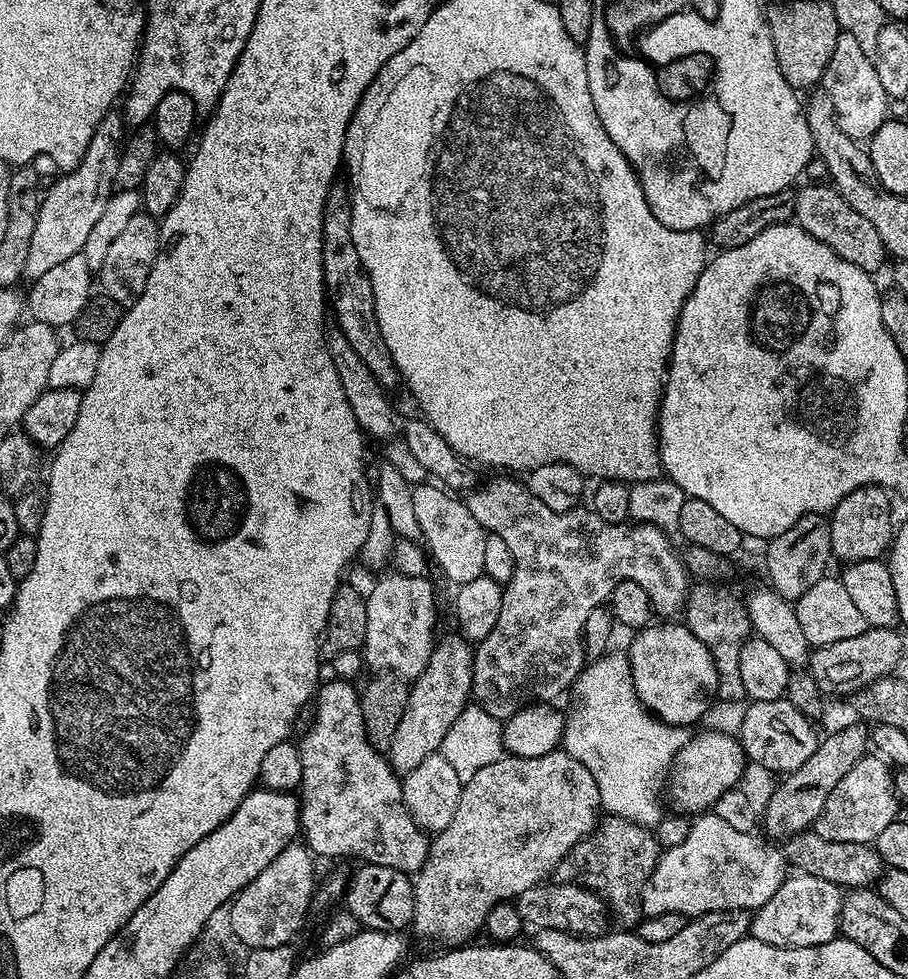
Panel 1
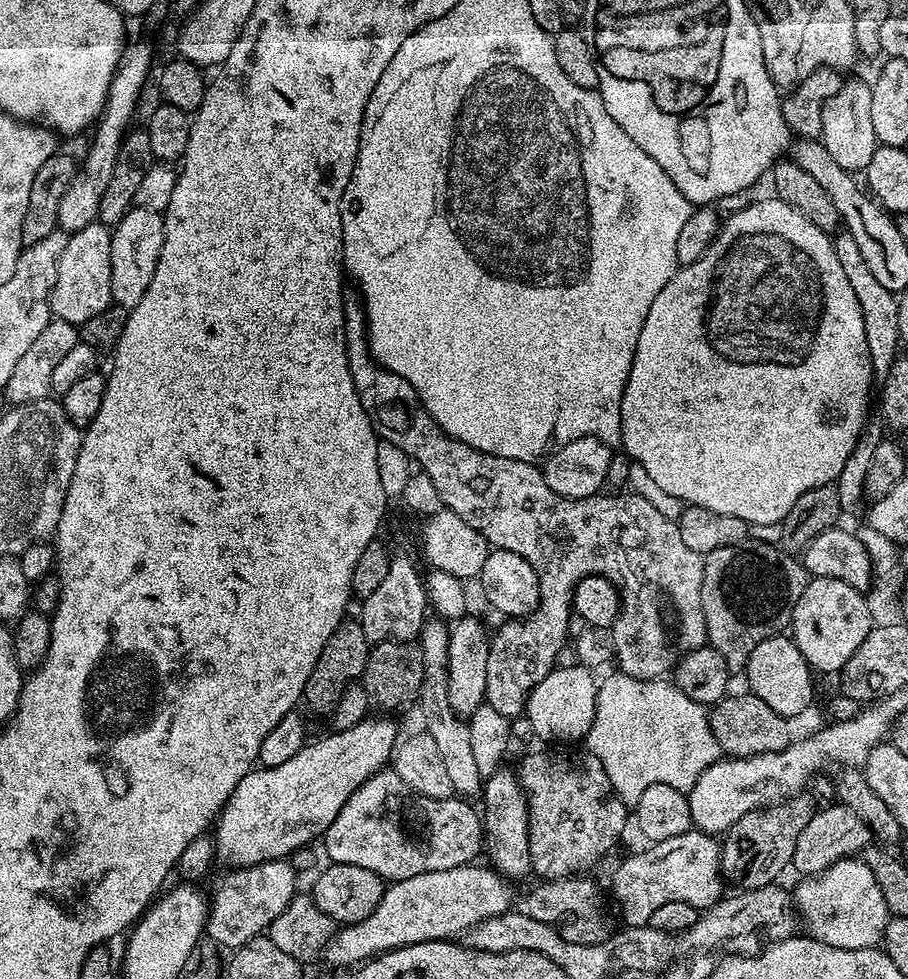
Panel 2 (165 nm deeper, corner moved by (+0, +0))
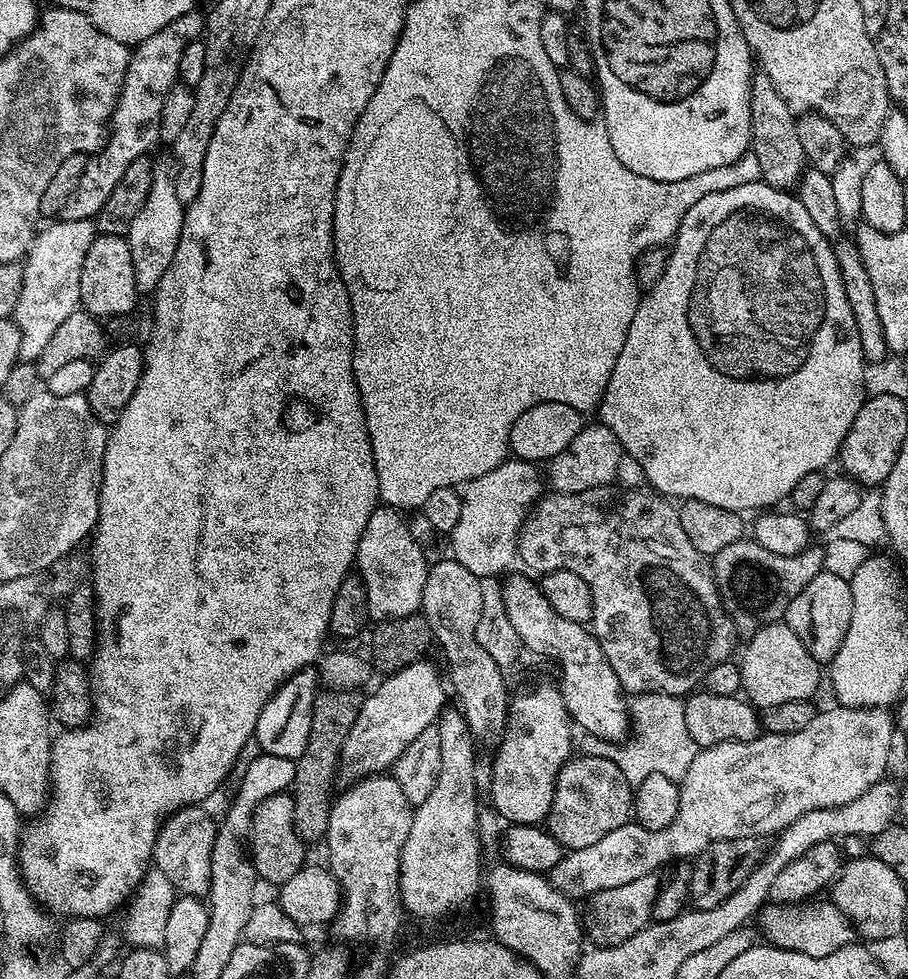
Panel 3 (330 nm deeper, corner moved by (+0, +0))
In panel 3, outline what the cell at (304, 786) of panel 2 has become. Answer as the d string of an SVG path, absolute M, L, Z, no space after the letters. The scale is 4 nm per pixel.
M424 658L415 660L410 666L385 675L381 679L384 681L369 696L363 697L358 710L358 718L354 722L354 726L350 726L346 746L342 746L338 769L338 776L341 781L355 782L364 779L366 776L387 773L395 765L396 759L402 754L402 750L406 750L406 746L410 746L410 742L414 742L414 738L418 738L418 734L422 734L422 730L433 727L439 720L441 711L446 704L444 701L446 684L443 679L440 681L439 670L434 665L427 664L426 661L427 659Z

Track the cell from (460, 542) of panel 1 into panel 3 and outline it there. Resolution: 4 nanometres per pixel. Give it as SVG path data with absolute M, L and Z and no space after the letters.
M509 458L490 474L468 481L462 488L462 515L450 533L451 559L457 560L476 576L499 577L517 559L516 540L528 513L546 488L546 480L531 460Z

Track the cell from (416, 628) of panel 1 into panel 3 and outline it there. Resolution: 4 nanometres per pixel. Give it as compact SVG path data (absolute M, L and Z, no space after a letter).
M377 506L374 514L370 514L370 522L366 522L366 530L362 530L356 551L355 567L365 585L368 614L376 622L406 618L421 611L423 586L430 565L407 522L388 507L392 506Z

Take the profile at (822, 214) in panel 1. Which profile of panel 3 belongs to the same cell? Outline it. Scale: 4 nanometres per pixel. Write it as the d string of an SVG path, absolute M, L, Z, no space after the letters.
M753 71L750 86L750 122L752 123L752 143L750 150L758 158L762 170L761 181L775 188L795 189L804 173L806 161L802 142L798 142L798 116L786 106L786 98L774 90L774 82L764 72Z

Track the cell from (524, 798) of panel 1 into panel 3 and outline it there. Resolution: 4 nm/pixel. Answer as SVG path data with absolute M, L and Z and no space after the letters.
M583 754L573 755L572 759L564 763L556 779L554 802L548 812L546 827L566 850L582 850L582 846L591 846L593 842L599 842L605 834L618 830L618 826L629 823L633 815L633 793L633 785L626 773L613 760Z

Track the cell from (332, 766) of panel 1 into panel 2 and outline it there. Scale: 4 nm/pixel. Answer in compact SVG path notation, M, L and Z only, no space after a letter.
M385 766L371 776L366 782L362 782L362 786L358 790L354 790L354 794L350 794L350 798L346 798L346 806L342 806L342 810L338 810L338 818L334 818L334 822L330 822L330 826L324 832L322 843L324 843L324 852L327 858L333 864L349 864L350 866L362 866L366 870L370 870L374 874L378 874L381 880L385 882L393 882L406 878L411 878L418 874L430 874L431 871L452 870L455 867L471 865L476 855L481 855L482 845L485 843L484 826L482 816L479 811L476 812L471 808L469 801L464 798L453 798L450 800L435 800L434 798L426 798L422 794L418 794L410 786L406 786L402 782L402 778L398 778L395 767Z

